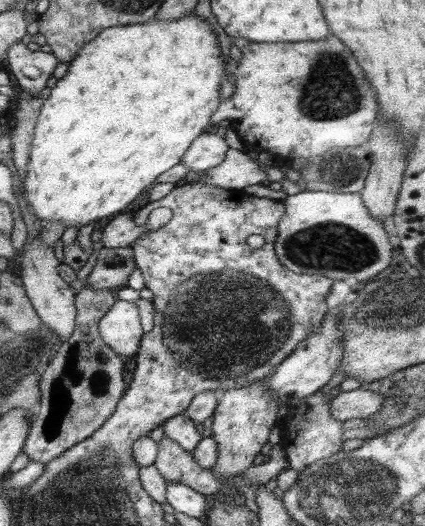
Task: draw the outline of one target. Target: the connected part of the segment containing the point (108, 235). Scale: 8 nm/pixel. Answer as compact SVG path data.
M119 214L107 220L101 228L101 242L103 248L129 248L145 230L133 222L131 214Z

